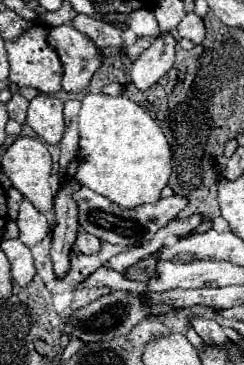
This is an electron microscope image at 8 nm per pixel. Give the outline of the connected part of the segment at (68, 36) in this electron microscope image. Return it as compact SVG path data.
M60 25L50 29L50 45L58 51L64 65L62 89L66 93L78 93L86 89L92 75L104 61L96 43L72 25Z

